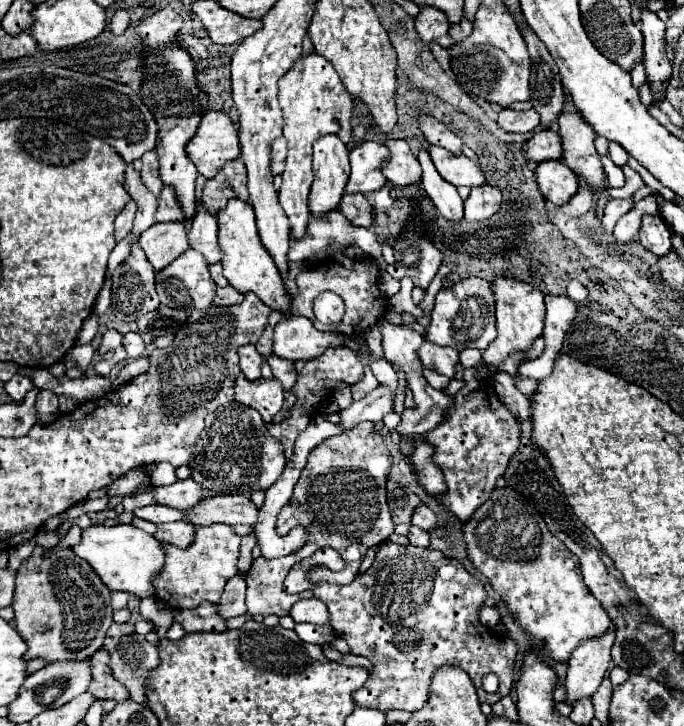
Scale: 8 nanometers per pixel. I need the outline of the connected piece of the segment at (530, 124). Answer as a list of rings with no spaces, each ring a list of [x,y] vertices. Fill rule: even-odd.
[[[504,108],[498,112],[498,124],[506,130],[506,132],[532,132],[538,128],[540,124],[540,116],[538,112],[532,110],[512,110],[512,108]]]

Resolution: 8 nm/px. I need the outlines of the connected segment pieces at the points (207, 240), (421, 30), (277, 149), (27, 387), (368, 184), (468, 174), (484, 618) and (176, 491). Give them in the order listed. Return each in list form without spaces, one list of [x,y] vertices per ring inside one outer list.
[[[200,210],[196,212],[192,224],[190,224],[190,230],[188,230],[188,242],[190,242],[190,248],[198,250],[206,260],[208,264],[214,264],[214,262],[220,262],[222,254],[218,252],[218,224],[216,224],[216,216],[206,212],[206,210]]]
[[[424,6],[420,10],[420,14],[414,18],[414,24],[416,24],[416,32],[422,38],[422,42],[426,42],[426,44],[436,42],[444,48],[454,44],[452,38],[448,36],[448,26],[450,24],[448,24],[442,10],[432,8],[432,6]]]
[[[280,136],[272,142],[272,164],[274,164],[272,174],[274,176],[284,172],[284,160],[286,160],[286,138]]]
[[[16,374],[14,378],[10,378],[6,382],[6,392],[10,394],[10,398],[14,402],[22,402],[26,392],[30,392],[34,388],[34,382],[30,376],[24,376],[24,374]]]
[[[362,142],[350,152],[352,174],[346,184],[346,194],[356,192],[374,192],[386,184],[386,178],[380,174],[380,162],[386,160],[390,152],[378,142]]]
[[[434,144],[426,146],[438,174],[446,178],[454,186],[482,186],[486,184],[486,178],[478,164],[468,160],[466,156],[456,156],[452,152],[446,152],[444,148],[438,148]]]
[[[482,606],[482,608],[480,608],[480,622],[482,622],[486,628],[494,628],[494,626],[500,622],[500,612],[498,612],[498,608],[494,608],[494,606]]]
[[[186,478],[186,480],[178,480],[172,486],[156,488],[154,496],[158,504],[166,504],[166,506],[182,510],[182,508],[190,508],[198,504],[198,500],[204,498],[204,488],[192,478]]]

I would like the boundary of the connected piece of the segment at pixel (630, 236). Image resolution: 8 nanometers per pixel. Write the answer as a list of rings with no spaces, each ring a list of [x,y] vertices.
[[[632,208],[630,212],[626,212],[620,220],[618,220],[618,224],[616,224],[616,228],[614,228],[614,240],[618,242],[618,244],[630,244],[630,242],[634,242],[636,238],[638,238],[638,228],[640,228],[640,224],[642,224],[642,214],[636,210],[636,208]]]

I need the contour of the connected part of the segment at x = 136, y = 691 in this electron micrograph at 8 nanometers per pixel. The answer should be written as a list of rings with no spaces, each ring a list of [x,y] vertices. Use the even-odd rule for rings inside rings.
[[[112,622],[110,632],[106,634],[106,640],[104,640],[104,648],[110,652],[110,668],[112,668],[114,678],[128,688],[130,698],[134,702],[146,704],[146,680],[150,672],[160,664],[158,650],[152,644],[146,644],[144,638],[134,632],[134,626],[130,622],[126,624]]]

